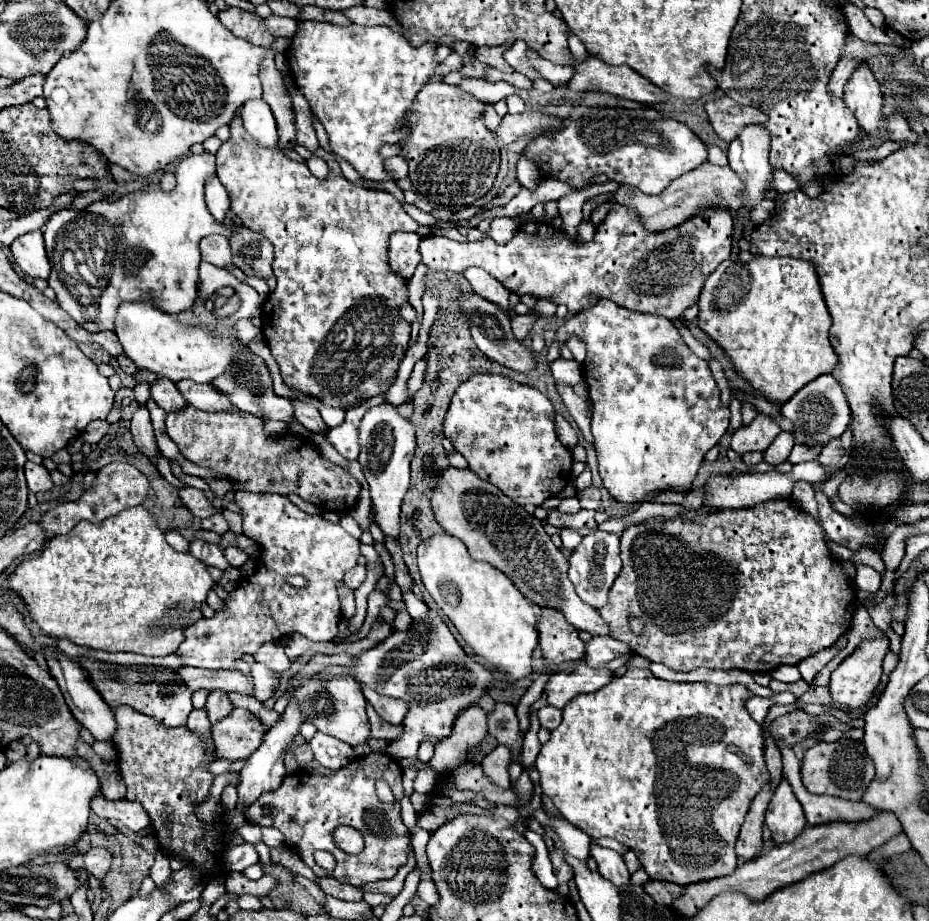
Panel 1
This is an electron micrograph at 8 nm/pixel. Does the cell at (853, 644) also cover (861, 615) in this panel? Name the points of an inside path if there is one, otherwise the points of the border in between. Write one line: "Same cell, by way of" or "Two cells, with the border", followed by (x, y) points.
Same cell, by way of (860, 630)

